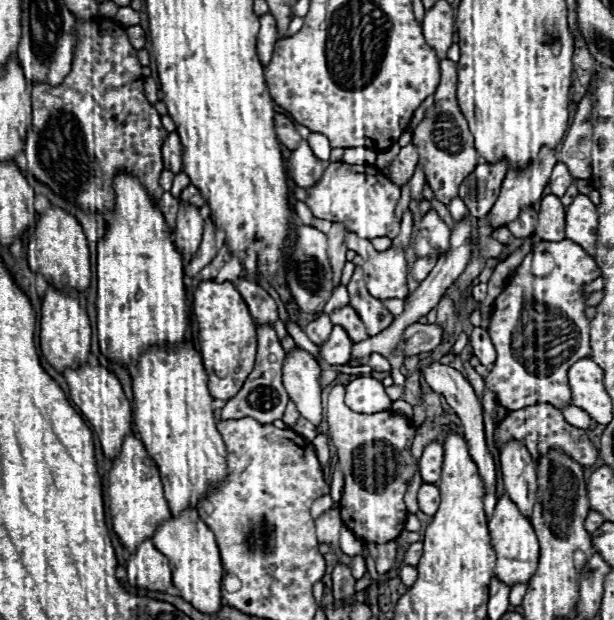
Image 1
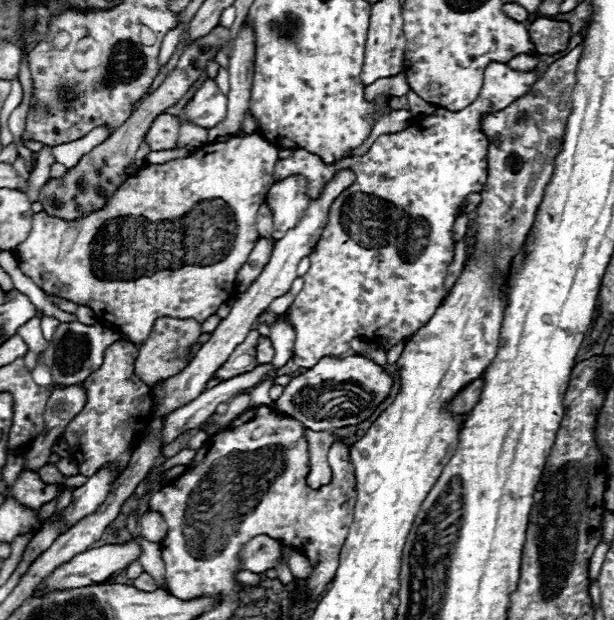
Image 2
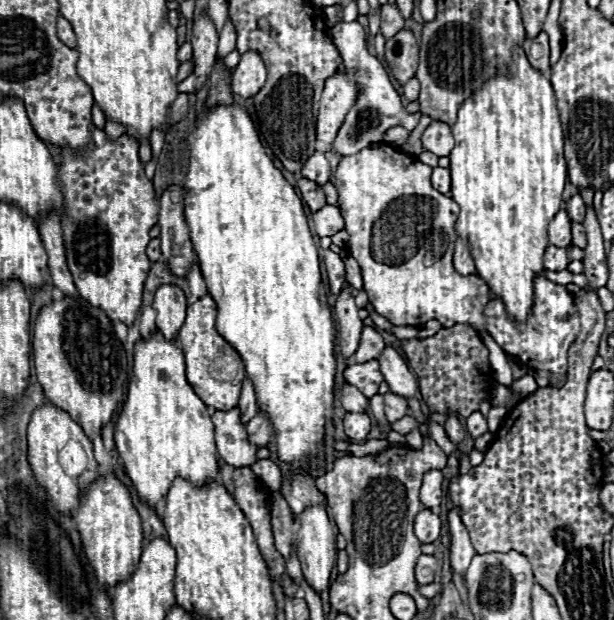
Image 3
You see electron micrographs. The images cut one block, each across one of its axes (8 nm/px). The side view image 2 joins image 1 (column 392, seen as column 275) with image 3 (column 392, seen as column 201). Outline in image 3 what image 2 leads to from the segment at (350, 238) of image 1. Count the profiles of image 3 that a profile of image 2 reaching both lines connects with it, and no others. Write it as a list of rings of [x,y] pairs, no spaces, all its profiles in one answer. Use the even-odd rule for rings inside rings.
[[[384,348],[378,362],[380,362],[380,370],[382,370],[384,380],[388,382],[392,394],[400,394],[406,400],[416,396],[416,392],[418,392],[416,378],[408,370],[408,364],[406,364],[404,356],[398,350]]]

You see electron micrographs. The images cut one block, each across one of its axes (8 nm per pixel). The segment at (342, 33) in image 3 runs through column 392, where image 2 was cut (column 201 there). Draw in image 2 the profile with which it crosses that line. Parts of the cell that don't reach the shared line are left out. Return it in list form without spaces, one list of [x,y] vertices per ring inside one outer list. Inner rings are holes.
[[[206,80],[190,100],[184,114],[180,114],[182,120],[192,120],[194,124],[202,128],[214,128],[226,118],[226,96],[216,96],[218,86],[212,80]]]

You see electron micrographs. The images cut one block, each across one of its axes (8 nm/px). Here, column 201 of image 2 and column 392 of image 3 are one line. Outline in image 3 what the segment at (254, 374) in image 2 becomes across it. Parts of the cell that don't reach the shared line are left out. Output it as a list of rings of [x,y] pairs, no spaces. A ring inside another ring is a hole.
[[[384,394],[384,404],[386,404],[386,420],[390,424],[394,424],[396,420],[404,418],[406,416],[406,410],[408,410],[408,402],[396,394]]]

